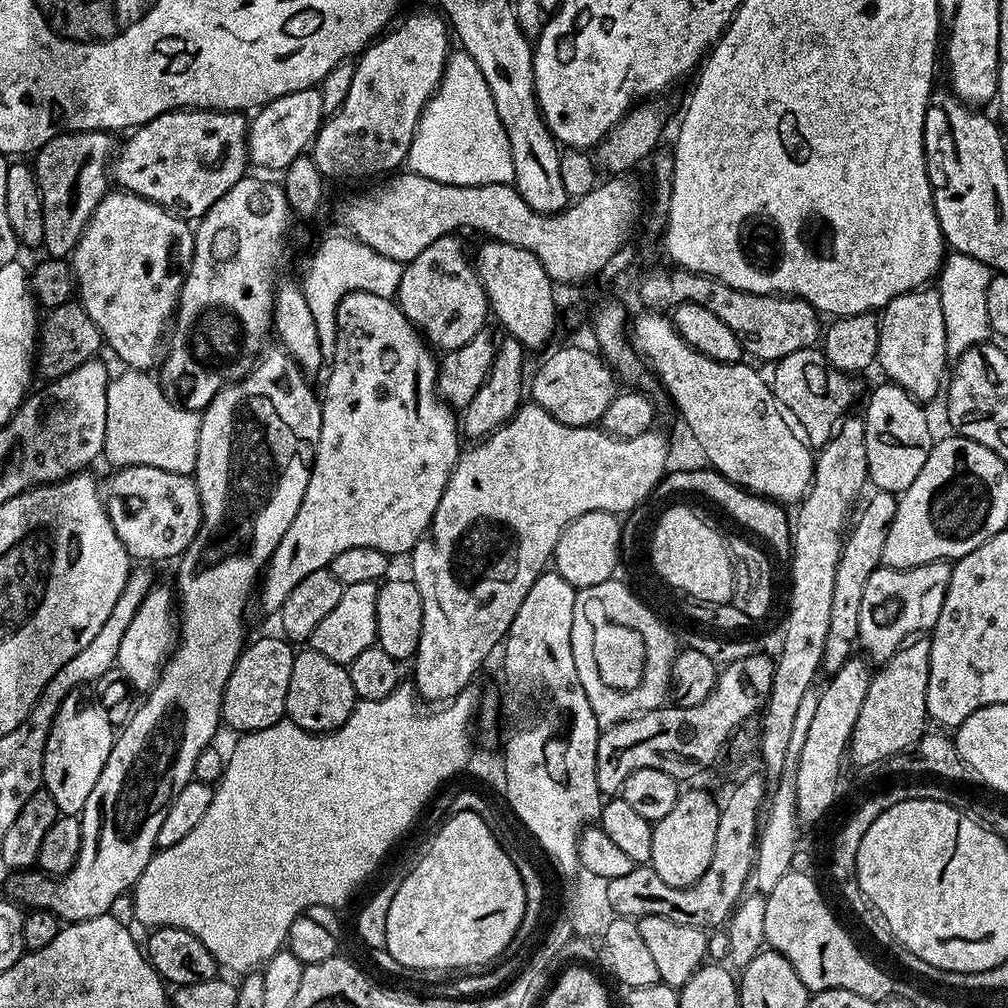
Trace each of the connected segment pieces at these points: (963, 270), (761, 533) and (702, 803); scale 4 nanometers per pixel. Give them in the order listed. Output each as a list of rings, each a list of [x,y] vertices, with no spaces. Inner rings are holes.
[[[952,252],[945,255],[944,262],[938,273],[938,291],[942,298],[942,318],[946,322],[946,350],[949,357],[958,358],[966,350],[970,350],[976,344],[983,344],[989,339],[992,327],[986,318],[986,286],[990,286],[994,272],[987,268],[978,258],[970,258],[961,252]]]
[[[711,466],[703,467],[688,468],[685,472],[669,471],[656,483],[655,495],[657,497],[672,496],[675,492],[693,492],[694,495],[709,500],[714,507],[721,508],[734,523],[741,524],[746,531],[753,532],[757,536],[755,539],[761,545],[767,546],[773,557],[791,557],[794,543],[794,524],[790,519],[790,512],[788,516],[787,510],[784,509],[787,507],[783,503],[769,500],[767,496],[760,496],[757,492],[749,492],[748,489],[741,488],[739,484],[727,480],[721,472],[717,472]]]
[[[692,788],[689,792],[688,789],[681,791],[674,810],[670,810],[666,818],[653,823],[654,850],[650,866],[666,886],[685,888],[706,874],[706,866],[710,866],[714,854],[714,834],[718,834],[719,817],[718,800],[700,788]]]

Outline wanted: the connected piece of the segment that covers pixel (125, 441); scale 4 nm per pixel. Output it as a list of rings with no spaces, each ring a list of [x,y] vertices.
[[[128,368],[127,370],[120,370],[120,372],[111,377],[108,381],[108,389],[106,390],[106,438],[104,439],[104,450],[102,453],[103,459],[108,459],[112,466],[116,468],[128,468],[132,464],[145,464],[146,466],[154,466],[158,470],[170,470],[170,474],[182,474],[183,476],[192,476],[196,471],[196,459],[198,458],[198,438],[200,437],[200,418],[201,413],[195,408],[181,406],[175,404],[174,401],[168,400],[166,393],[160,389],[161,381],[151,375],[148,370],[141,370],[138,368]]]

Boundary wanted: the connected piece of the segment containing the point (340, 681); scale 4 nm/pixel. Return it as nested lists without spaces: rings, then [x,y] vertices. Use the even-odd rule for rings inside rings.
[[[310,646],[305,647],[305,652],[302,652],[302,650],[296,652],[294,670],[290,670],[290,690],[286,690],[284,715],[287,719],[293,720],[295,724],[302,726],[302,730],[307,732],[315,732],[317,734],[332,732],[335,728],[341,728],[347,722],[356,702],[354,686],[350,686],[350,674],[345,665],[326,658],[326,654],[315,652]]]

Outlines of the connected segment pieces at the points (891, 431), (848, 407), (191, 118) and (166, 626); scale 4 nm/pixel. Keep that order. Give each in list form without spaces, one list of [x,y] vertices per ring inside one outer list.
[[[883,382],[868,396],[868,409],[862,412],[864,437],[866,438],[866,466],[873,489],[882,492],[905,492],[922,474],[926,458],[934,443],[932,424],[924,413],[925,405],[915,400],[897,384]]]
[[[819,347],[794,350],[794,354],[786,354],[786,358],[775,361],[773,368],[776,369],[770,375],[770,387],[776,395],[776,403],[795,421],[803,439],[813,449],[823,448],[840,421],[853,411],[852,403],[860,392],[856,381],[859,379],[837,368],[829,368],[828,359]]]
[[[177,110],[167,112],[150,122],[141,124],[131,133],[132,136],[124,145],[119,145],[118,155],[111,161],[110,176],[116,180],[125,192],[133,192],[147,200],[161,204],[177,216],[184,217],[189,222],[199,221],[201,216],[230,190],[239,180],[245,179],[247,168],[250,168],[248,158],[248,126],[249,121],[243,120],[236,110],[209,112],[207,110]]]
[[[153,586],[146,594],[138,614],[130,621],[126,634],[122,637],[122,646],[118,646],[118,672],[121,672],[140,694],[153,688],[160,677],[164,664],[172,655],[174,647],[174,592],[171,587]]]

